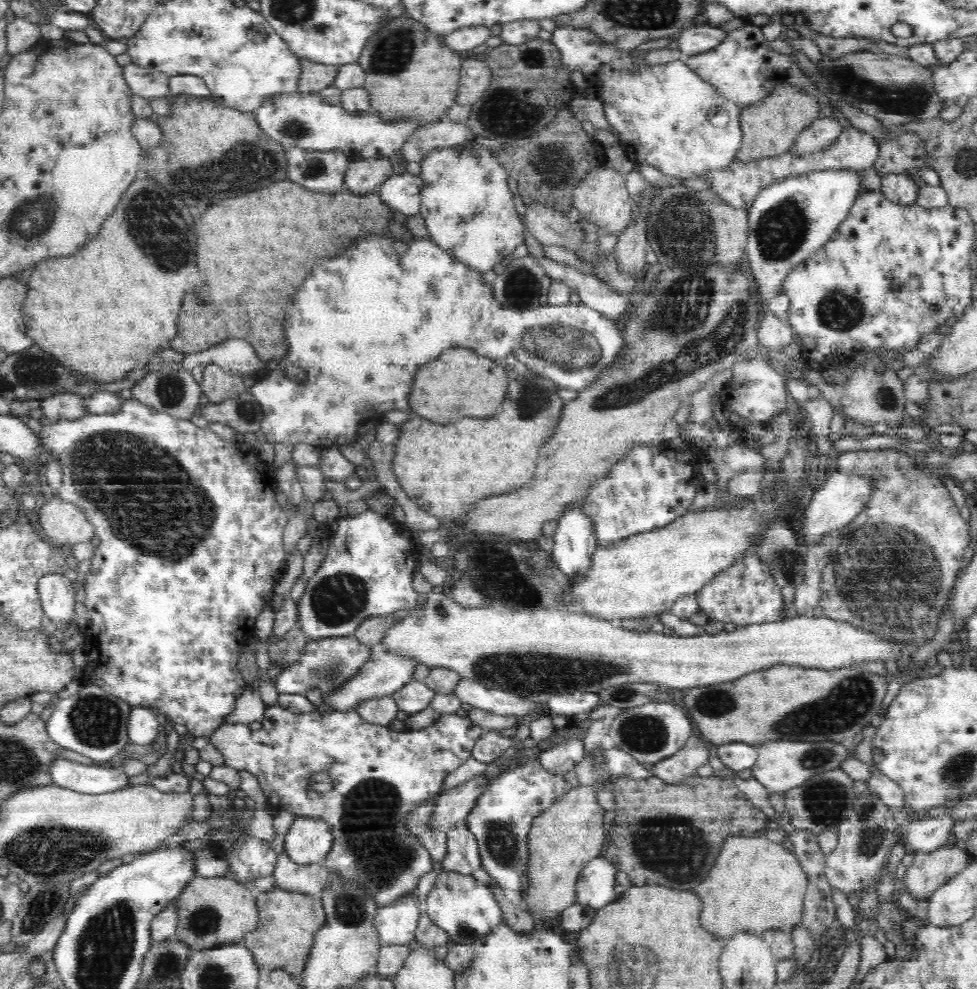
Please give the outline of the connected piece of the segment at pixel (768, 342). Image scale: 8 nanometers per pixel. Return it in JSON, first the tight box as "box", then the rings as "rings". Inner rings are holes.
{"box":[757,312,793,354],"rings":[[[767,312],[757,329],[757,339],[762,346],[768,348],[769,354],[772,354],[781,351],[793,342],[793,331],[788,322],[780,321],[777,316]]]}

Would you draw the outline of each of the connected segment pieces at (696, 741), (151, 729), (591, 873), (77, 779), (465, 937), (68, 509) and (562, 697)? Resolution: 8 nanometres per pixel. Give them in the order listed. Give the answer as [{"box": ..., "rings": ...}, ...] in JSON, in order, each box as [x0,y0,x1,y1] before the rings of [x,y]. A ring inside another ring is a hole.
[{"box":[652,736,709,784],"rings":[[[691,736],[676,754],[657,761],[652,774],[668,784],[676,784],[696,774],[700,766],[708,764],[709,757],[708,746],[700,738]]]},{"box":[127,706,166,750],"rings":[[[145,706],[132,707],[127,724],[129,742],[132,744],[152,744],[158,738],[164,738],[164,748],[166,750],[166,732],[158,723],[156,715]]]},{"box":[576,856,618,909],"rings":[[[604,856],[590,860],[576,882],[576,900],[585,907],[600,909],[616,900],[618,870]]]},{"box":[50,760,129,794],"rings":[[[60,760],[60,764],[52,764],[50,768],[52,779],[56,780],[54,786],[62,788],[69,788],[76,792],[88,794],[104,794],[105,792],[112,792],[113,790],[120,790],[128,784],[129,776],[119,768],[114,770],[106,770],[106,768],[98,768],[98,766],[84,766],[84,764],[74,764],[68,760]]]},{"box":[426,870,503,944],"rings":[[[444,870],[437,874],[435,885],[426,896],[428,918],[449,934],[449,942],[469,944],[485,936],[503,920],[501,908],[490,886],[478,882],[473,875]]]},{"box":[38,496,96,545],"rings":[[[54,496],[38,513],[42,535],[51,544],[73,545],[90,542],[96,530],[81,508]]]},{"box":[547,692,601,719],"rings":[[[580,692],[554,693],[547,700],[550,714],[563,714],[569,719],[584,717],[601,705],[598,694]]]}]

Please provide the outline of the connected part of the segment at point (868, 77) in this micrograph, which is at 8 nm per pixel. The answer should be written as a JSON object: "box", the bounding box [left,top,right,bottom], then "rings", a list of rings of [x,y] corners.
{"box":[816,52,946,125],"rings":[[[860,52],[836,60],[823,55],[816,67],[820,69],[820,77],[830,83],[828,89],[832,93],[882,123],[904,125],[925,122],[946,113],[945,102],[935,88],[934,72],[908,58],[884,52]]]}

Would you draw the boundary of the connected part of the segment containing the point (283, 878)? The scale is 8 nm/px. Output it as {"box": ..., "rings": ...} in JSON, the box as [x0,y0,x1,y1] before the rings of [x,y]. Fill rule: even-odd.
{"box":[272,851,328,896],"rings":[[[283,851],[272,875],[278,889],[318,896],[328,884],[328,874],[324,864],[298,864]]]}

